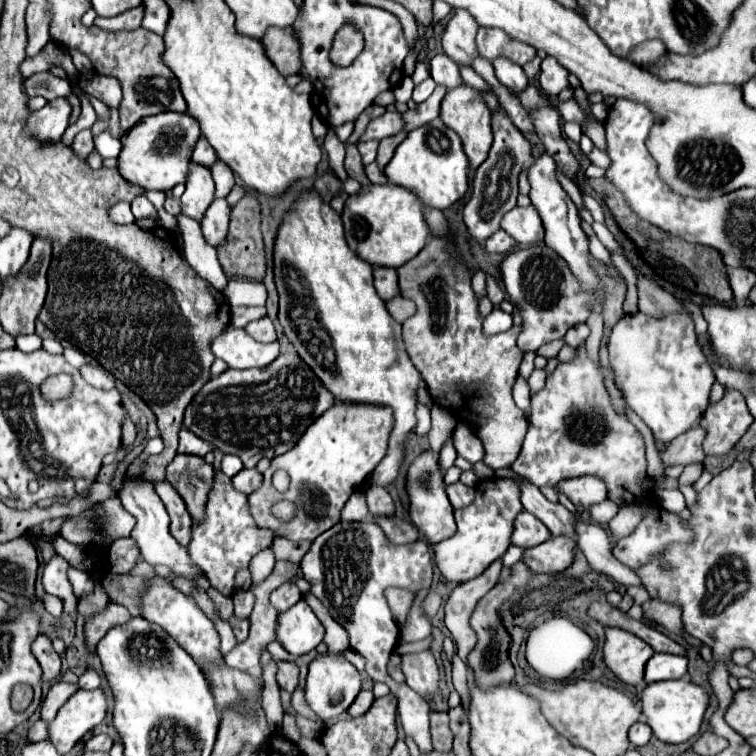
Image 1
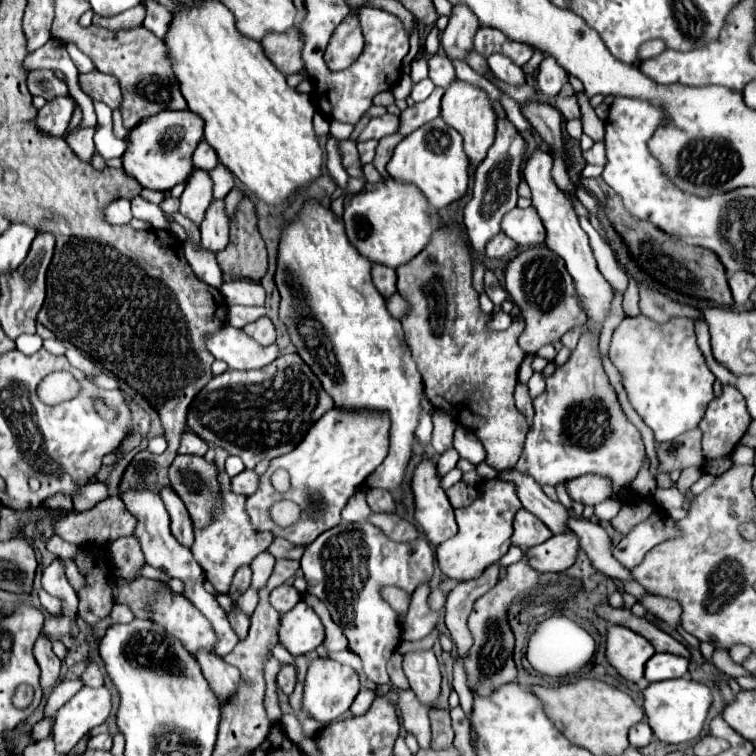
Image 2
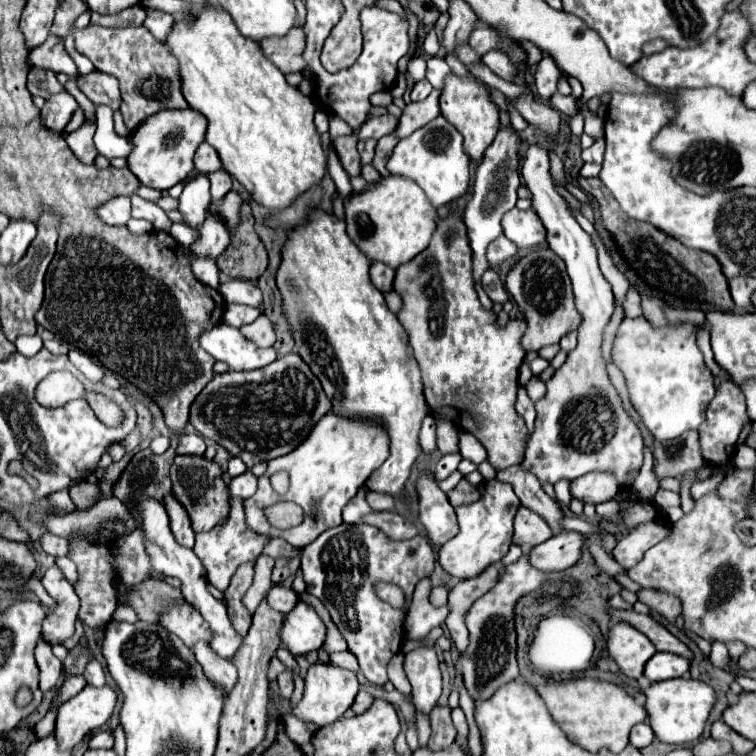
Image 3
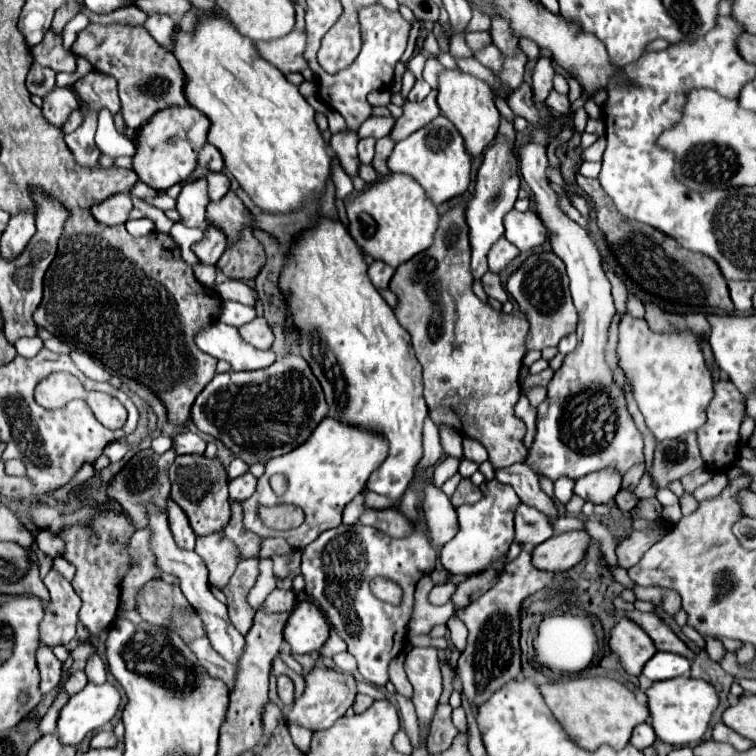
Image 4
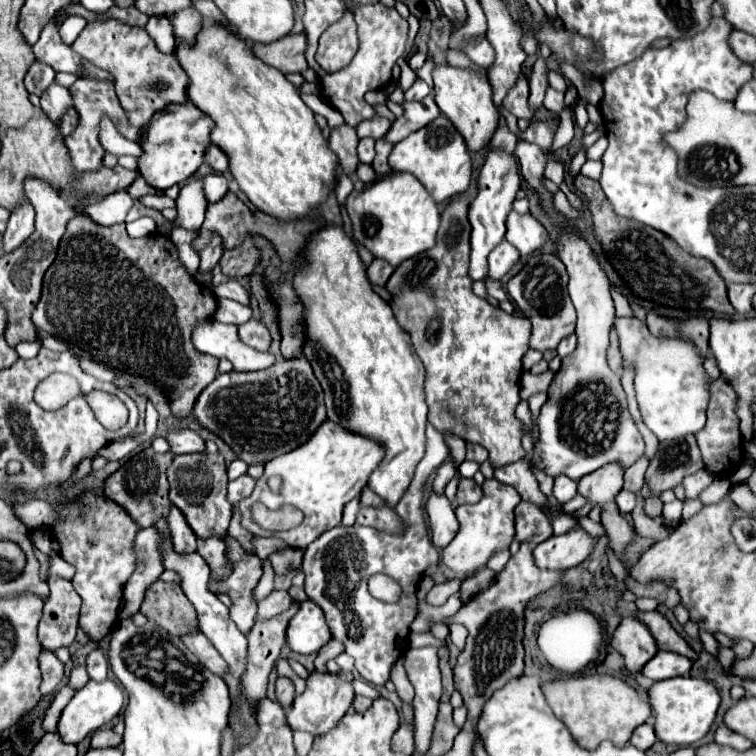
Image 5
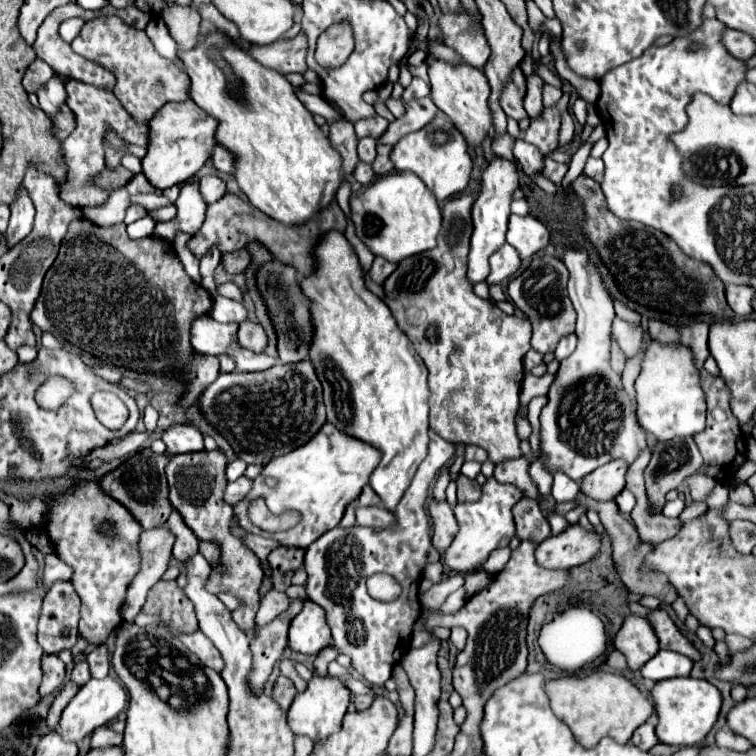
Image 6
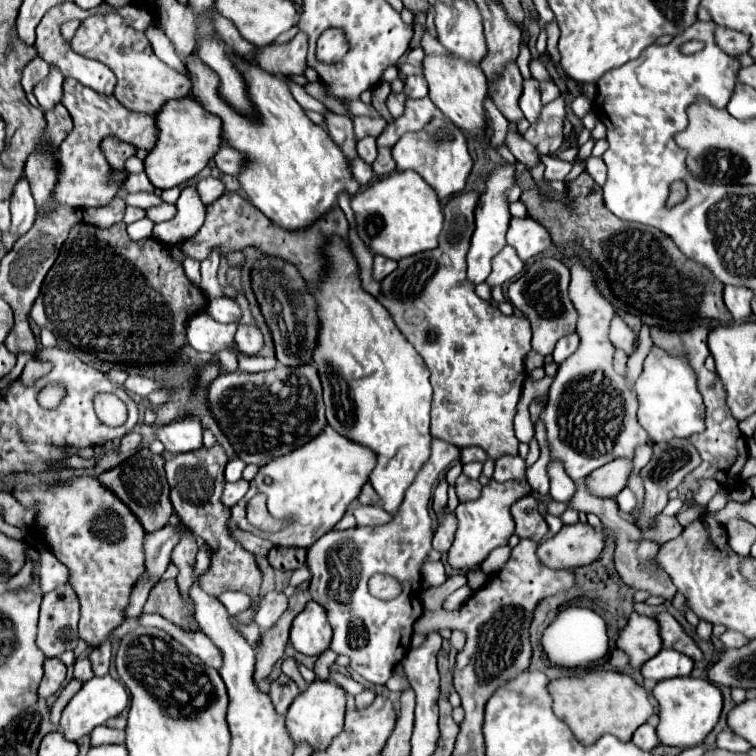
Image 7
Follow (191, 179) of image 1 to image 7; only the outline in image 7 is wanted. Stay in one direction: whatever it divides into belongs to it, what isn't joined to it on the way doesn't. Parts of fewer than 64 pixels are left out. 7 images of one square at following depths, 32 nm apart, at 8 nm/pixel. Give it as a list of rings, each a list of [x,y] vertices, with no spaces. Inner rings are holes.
[[[196,186],[182,188],[176,208],[178,208],[178,214],[170,222],[156,224],[152,232],[156,240],[162,240],[164,244],[170,244],[170,246],[176,244],[180,238],[192,238],[204,224],[204,212],[206,212],[206,206],[198,196]]]

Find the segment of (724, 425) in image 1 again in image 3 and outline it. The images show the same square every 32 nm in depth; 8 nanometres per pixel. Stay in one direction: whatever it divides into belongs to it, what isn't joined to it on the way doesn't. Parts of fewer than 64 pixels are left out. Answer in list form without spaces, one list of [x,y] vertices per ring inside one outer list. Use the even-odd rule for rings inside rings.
[[[722,382],[714,400],[710,402],[706,410],[706,420],[700,424],[700,446],[702,446],[702,456],[708,464],[718,464],[718,462],[728,462],[738,446],[740,432],[744,424],[750,422],[746,414],[746,400],[740,388],[736,388],[734,382]]]

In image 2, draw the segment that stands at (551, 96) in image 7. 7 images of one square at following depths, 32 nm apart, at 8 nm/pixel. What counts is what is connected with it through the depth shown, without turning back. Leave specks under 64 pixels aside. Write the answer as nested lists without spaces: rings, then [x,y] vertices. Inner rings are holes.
[[[570,96],[570,98],[556,98],[556,108],[560,110],[560,114],[564,116],[564,120],[574,120],[574,118],[580,118],[580,108],[578,108],[578,102],[576,102],[576,96]]]

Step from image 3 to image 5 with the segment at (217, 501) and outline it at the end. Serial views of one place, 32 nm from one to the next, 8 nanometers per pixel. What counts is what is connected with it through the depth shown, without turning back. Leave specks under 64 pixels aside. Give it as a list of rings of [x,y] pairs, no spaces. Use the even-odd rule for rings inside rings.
[[[220,454],[176,456],[172,466],[168,468],[168,480],[170,480],[170,502],[184,512],[194,534],[198,538],[208,538],[208,536],[226,538],[226,528],[232,516],[232,504],[226,500],[228,476],[224,458]]]

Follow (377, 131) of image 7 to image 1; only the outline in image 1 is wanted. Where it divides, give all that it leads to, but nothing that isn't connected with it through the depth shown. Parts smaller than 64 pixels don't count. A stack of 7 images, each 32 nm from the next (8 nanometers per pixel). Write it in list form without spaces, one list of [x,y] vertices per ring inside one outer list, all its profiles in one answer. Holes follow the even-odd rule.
[[[386,112],[384,116],[374,118],[368,124],[368,128],[366,128],[366,132],[364,132],[364,136],[360,140],[382,140],[382,138],[388,138],[388,136],[398,134],[400,130],[404,130],[404,124],[406,122],[402,120],[402,114]]]

